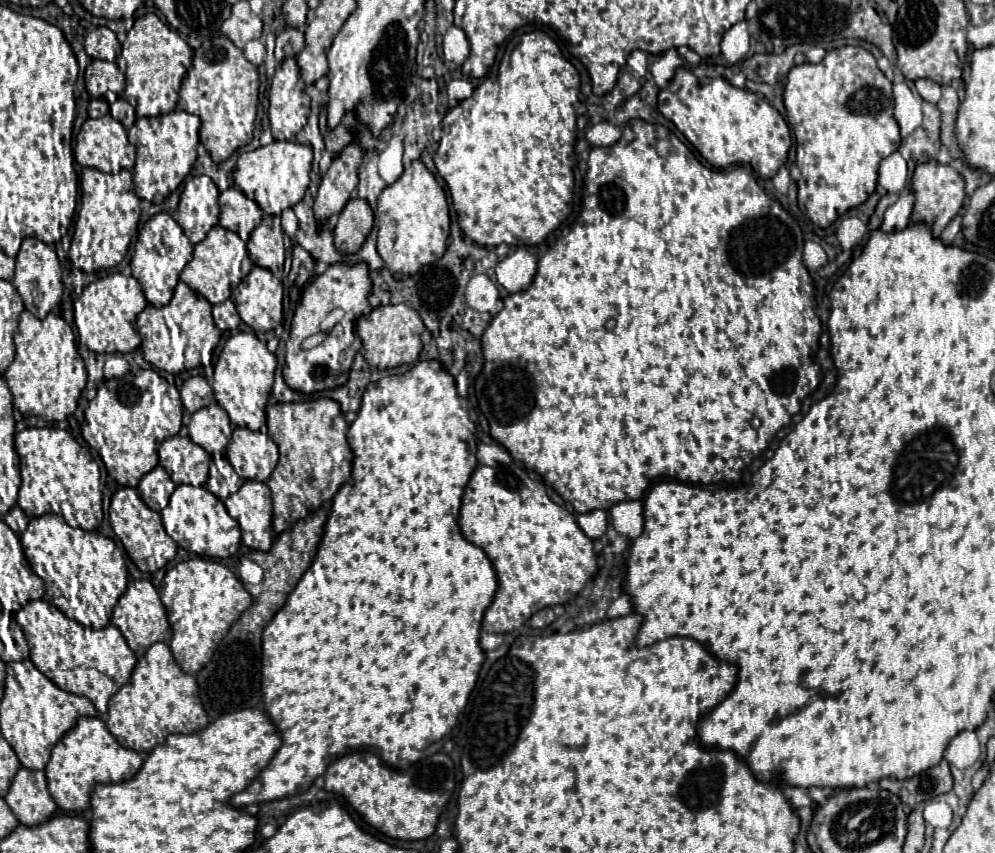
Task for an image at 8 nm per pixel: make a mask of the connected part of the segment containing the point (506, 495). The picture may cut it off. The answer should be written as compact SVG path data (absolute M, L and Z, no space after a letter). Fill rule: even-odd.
M517 463L495 469L479 465L473 471L463 493L459 527L467 541L487 553L497 573L499 589L483 617L483 631L487 633L509 633L521 627L531 615L545 609L547 605L565 605L587 585L587 581L591 581L599 573L593 541L579 529L573 513L553 503L545 493L545 485L537 479L531 479L527 471Z

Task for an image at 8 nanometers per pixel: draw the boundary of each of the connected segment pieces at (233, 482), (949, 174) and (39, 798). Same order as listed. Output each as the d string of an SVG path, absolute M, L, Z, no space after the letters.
M213 459L209 467L209 479L207 479L207 489L225 501L231 493L235 493L243 485L243 479L233 471L227 459Z
M939 161L921 163L913 173L913 193L915 193L915 207L911 221L923 221L931 225L935 237L941 235L945 225L959 213L961 205L965 203L965 181L959 171Z
M25 767L15 775L11 789L5 795L5 803L25 827L31 827L31 823L43 823L43 819L51 819L57 811L57 805L47 791L45 773L29 771Z

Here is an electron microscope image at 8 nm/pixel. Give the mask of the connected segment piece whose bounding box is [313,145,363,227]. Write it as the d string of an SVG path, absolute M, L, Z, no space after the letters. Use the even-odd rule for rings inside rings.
M349 145L329 167L327 175L323 177L319 185L319 193L315 197L313 213L315 223L325 225L329 217L339 215L347 201L351 199L351 193L357 187L357 167L363 159L363 153L357 145Z

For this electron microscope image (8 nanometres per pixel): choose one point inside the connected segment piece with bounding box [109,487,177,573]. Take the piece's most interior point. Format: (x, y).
(140, 529)

